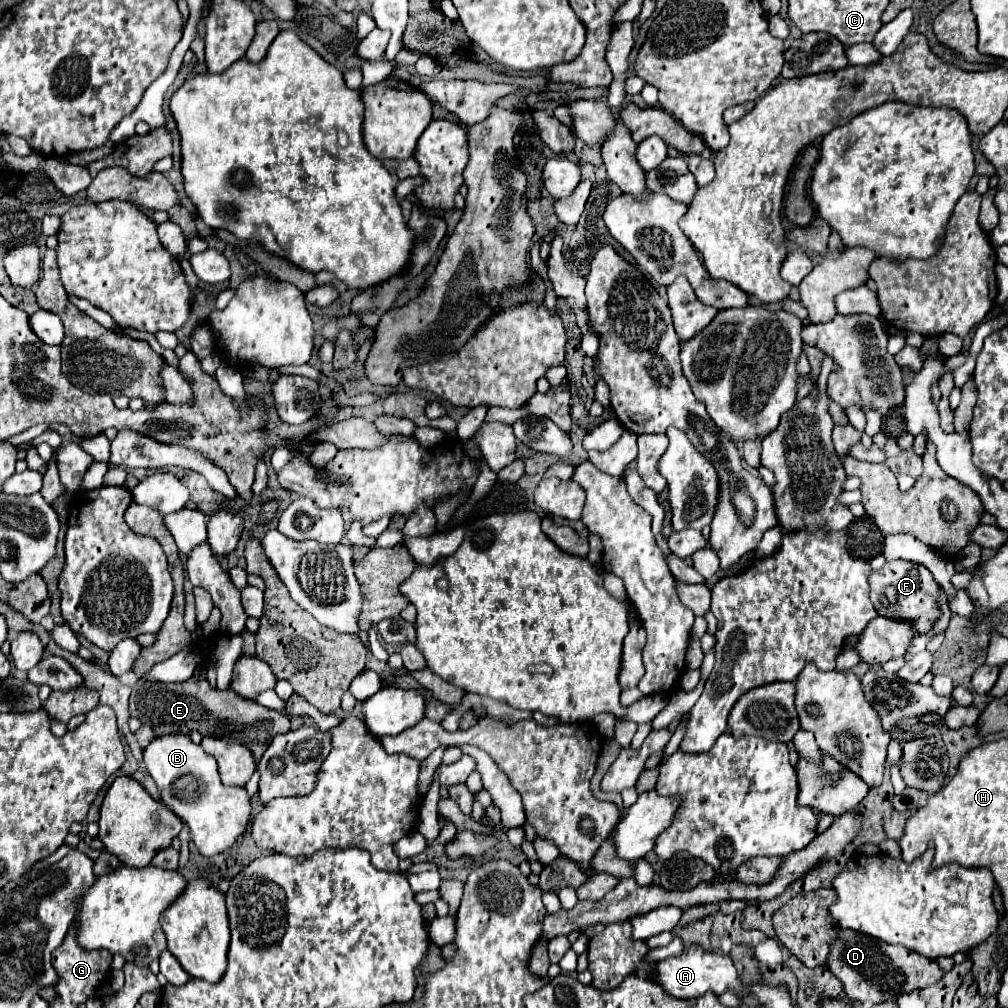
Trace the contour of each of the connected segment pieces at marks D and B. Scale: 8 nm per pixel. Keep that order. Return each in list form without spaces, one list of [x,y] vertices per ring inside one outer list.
[[[840,930],[836,942],[830,948],[828,968],[836,978],[842,980],[844,992],[852,1000],[872,1004],[896,1000],[902,994],[922,990],[938,982],[938,978],[942,978],[944,974],[944,970],[936,964],[936,960],[930,962],[930,958],[910,954],[910,950],[902,946],[892,946],[866,934],[858,934],[854,930]]]
[[[186,734],[156,736],[144,750],[146,772],[156,780],[160,800],[188,824],[202,856],[216,856],[232,848],[252,820],[252,798],[246,786],[224,786],[214,756],[206,754]]]

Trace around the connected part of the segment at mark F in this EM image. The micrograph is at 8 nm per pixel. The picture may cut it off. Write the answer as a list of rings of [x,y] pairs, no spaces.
[[[908,560],[886,562],[880,570],[870,572],[868,582],[870,582],[870,598],[872,598],[876,612],[884,618],[914,622],[916,636],[926,634],[942,614],[940,606],[936,602],[940,584],[934,580],[932,572],[928,568],[924,568],[922,564],[908,562]]]

